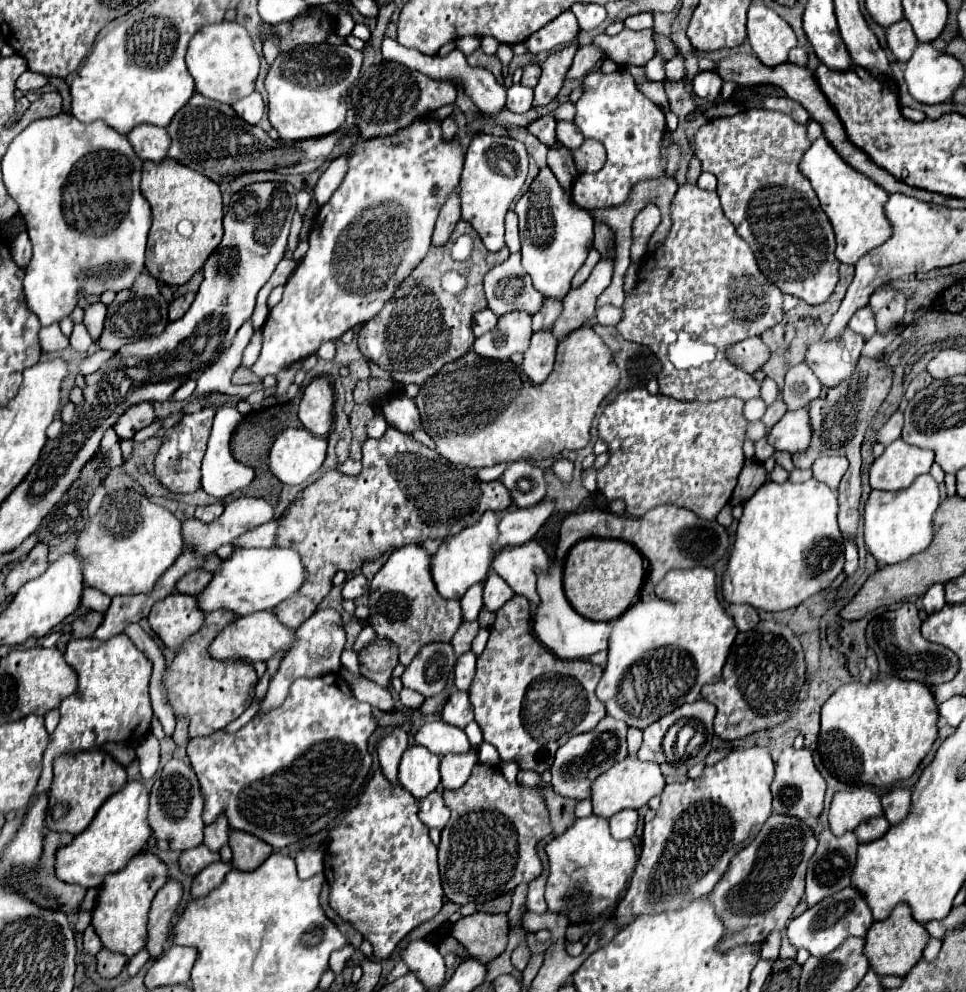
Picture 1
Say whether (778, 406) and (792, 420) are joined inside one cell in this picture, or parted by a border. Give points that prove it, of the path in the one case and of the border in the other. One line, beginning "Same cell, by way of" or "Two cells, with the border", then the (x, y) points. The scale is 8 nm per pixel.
Two cells, with the border (768, 432), (775, 426), (775, 423), (777, 423), (777, 421), (779, 421), (779, 419), (781, 419), (783, 415), (785, 415), (785, 413), (788, 410)

